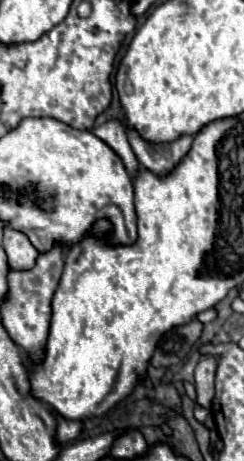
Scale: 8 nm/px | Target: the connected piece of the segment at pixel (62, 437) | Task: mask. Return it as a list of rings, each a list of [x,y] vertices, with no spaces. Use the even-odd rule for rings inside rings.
[[[58,417],[58,431],[56,431],[56,439],[58,439],[62,445],[66,445],[68,441],[72,441],[72,439],[78,437],[80,427],[82,427],[80,421],[66,421],[66,419]]]

